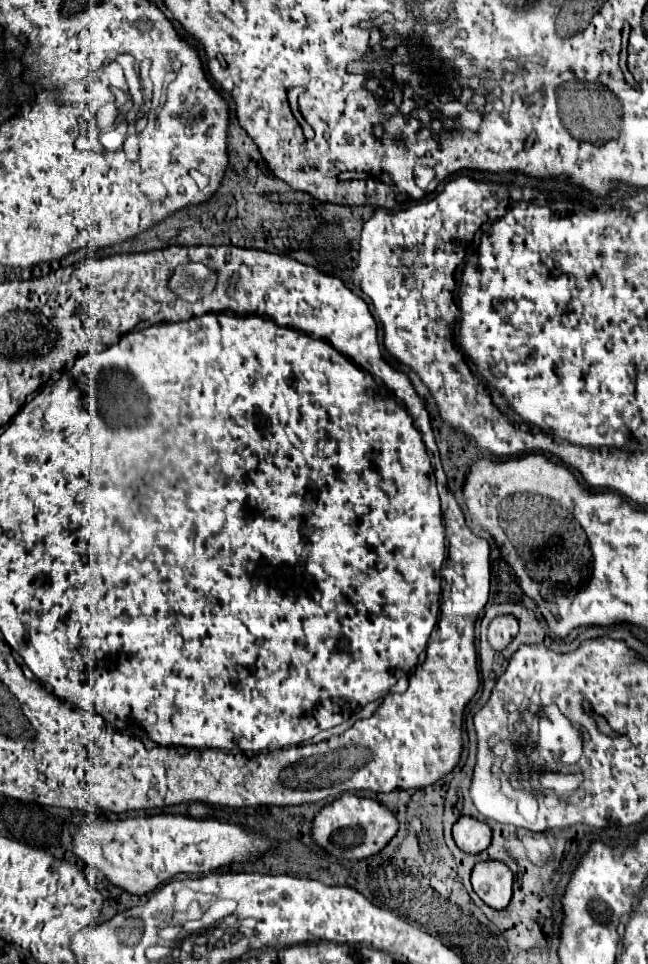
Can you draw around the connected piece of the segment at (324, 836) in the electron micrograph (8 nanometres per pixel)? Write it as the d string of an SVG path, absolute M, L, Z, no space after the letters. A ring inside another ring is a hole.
M344 794L332 804L324 806L312 824L312 838L326 852L336 858L362 860L372 854L378 854L398 832L396 816L380 802L372 798L358 798L354 794Z

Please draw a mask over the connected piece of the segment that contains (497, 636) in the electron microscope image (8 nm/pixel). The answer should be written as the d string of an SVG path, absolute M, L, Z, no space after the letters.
M498 616L490 622L488 642L494 650L504 650L518 634L518 622L514 616Z

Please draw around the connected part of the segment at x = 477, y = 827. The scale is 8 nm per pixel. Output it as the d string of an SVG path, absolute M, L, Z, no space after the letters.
M460 816L454 824L454 840L458 848L466 850L468 854L476 854L488 848L492 840L492 828L472 816Z

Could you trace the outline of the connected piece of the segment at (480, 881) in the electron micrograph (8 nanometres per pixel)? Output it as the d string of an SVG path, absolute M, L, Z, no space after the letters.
M484 860L478 862L472 870L472 886L474 892L496 910L502 910L508 906L512 898L512 870L508 866L502 866L502 862L496 860Z

